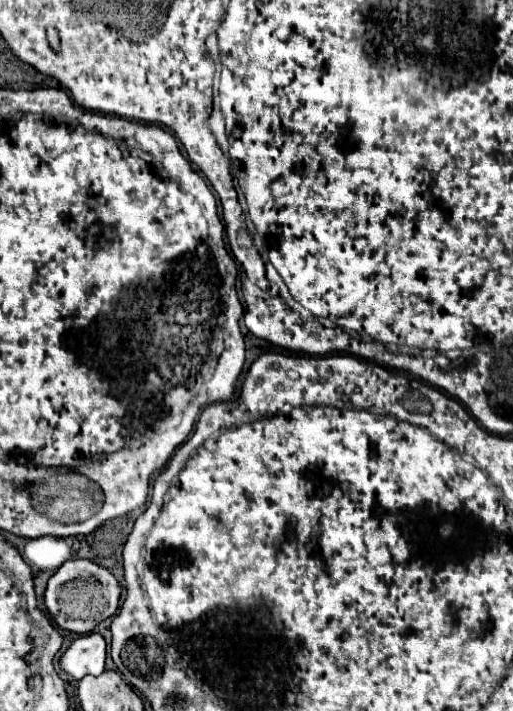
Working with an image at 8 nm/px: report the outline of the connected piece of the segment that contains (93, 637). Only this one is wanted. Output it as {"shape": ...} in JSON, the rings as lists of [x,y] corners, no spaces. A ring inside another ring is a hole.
{"shape":[[[93,631],[89,635],[77,637],[73,645],[63,653],[61,667],[75,679],[83,679],[85,675],[101,675],[105,669],[103,635]]]}

